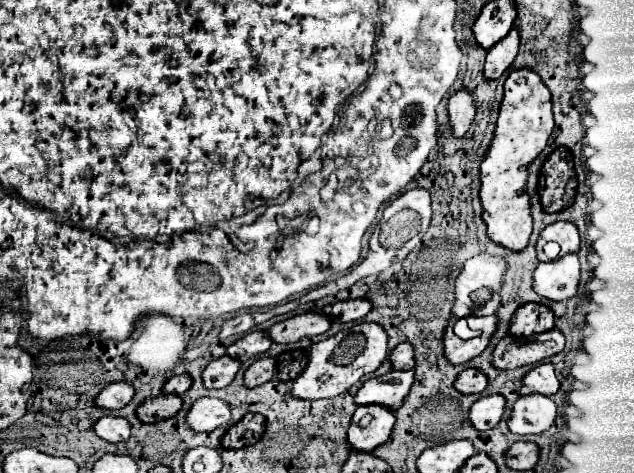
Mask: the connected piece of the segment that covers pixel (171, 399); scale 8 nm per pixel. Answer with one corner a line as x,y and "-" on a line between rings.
162,394
162,396
156,396
156,398
148,398
144,400
138,408
136,408
136,416
140,422
146,422
146,424
154,424
154,422
160,422
160,420
166,420
166,418
172,418
182,406
182,398
176,396
176,394

